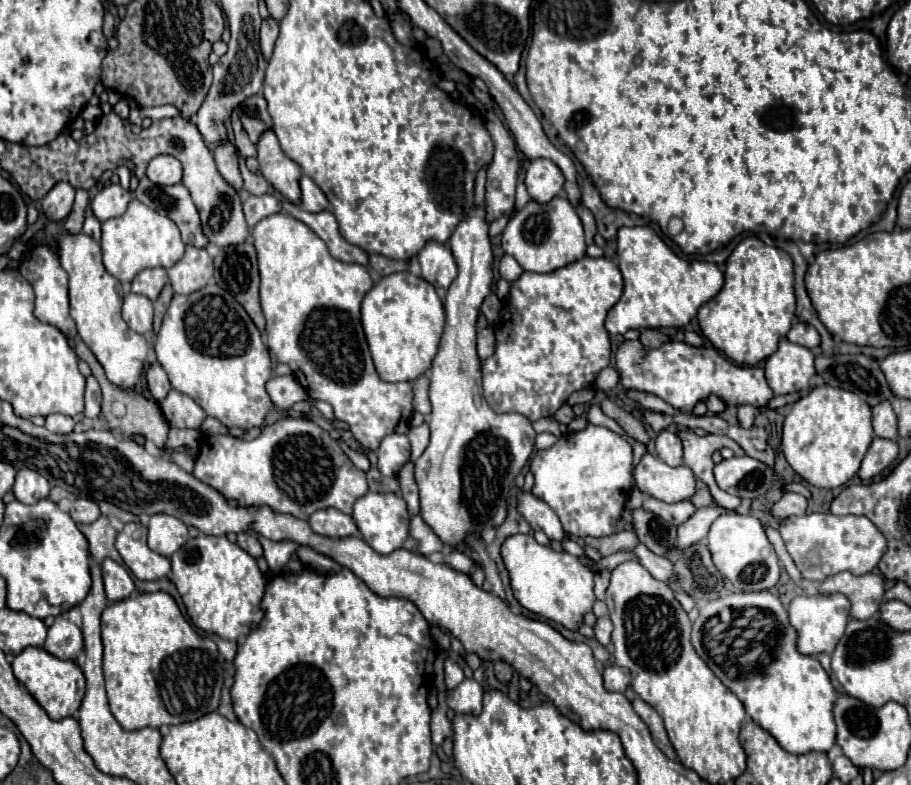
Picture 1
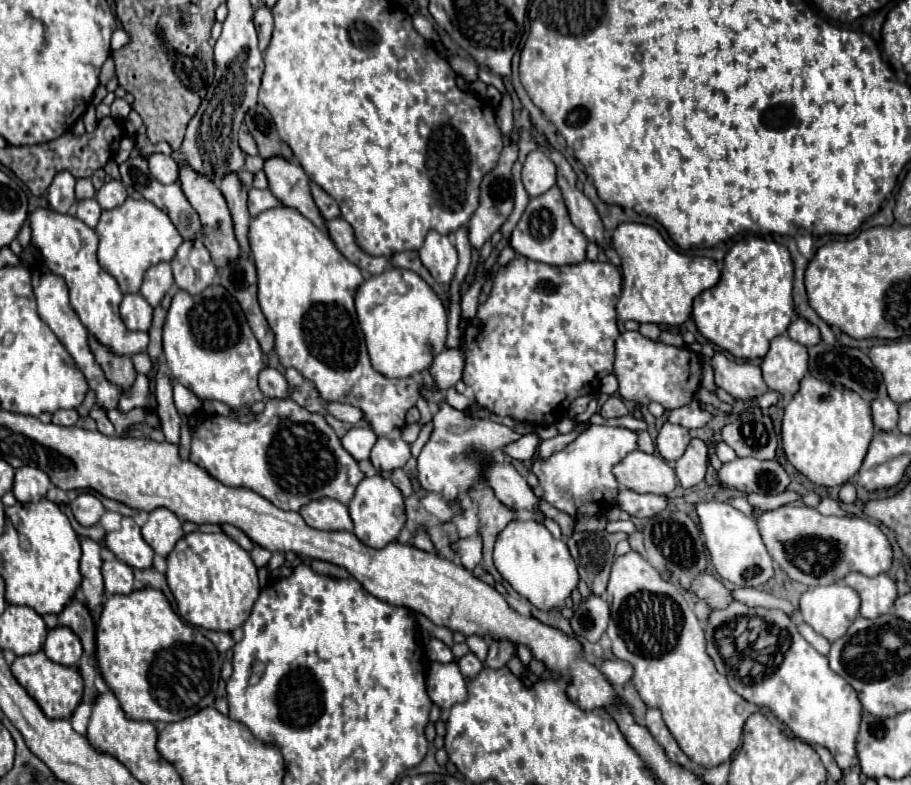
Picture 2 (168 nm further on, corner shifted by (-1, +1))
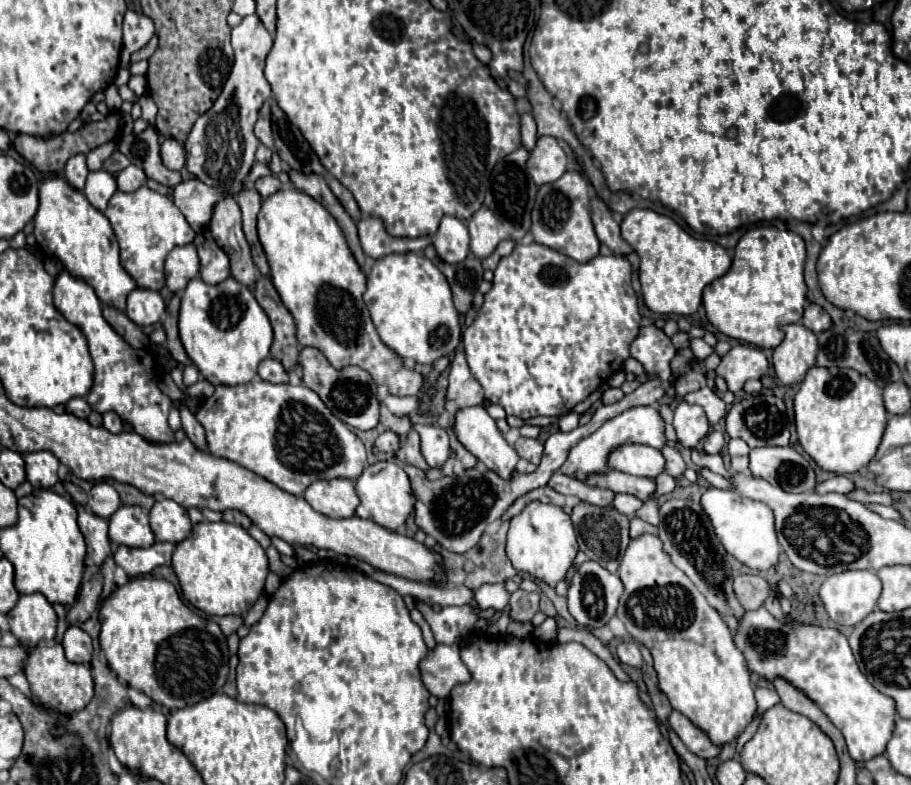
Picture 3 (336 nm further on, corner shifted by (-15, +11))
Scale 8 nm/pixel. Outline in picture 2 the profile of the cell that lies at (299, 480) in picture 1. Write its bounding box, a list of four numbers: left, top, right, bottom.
[190,397,364,511]

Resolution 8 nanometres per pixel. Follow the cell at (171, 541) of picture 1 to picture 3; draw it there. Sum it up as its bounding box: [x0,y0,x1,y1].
[150,499,192,545]

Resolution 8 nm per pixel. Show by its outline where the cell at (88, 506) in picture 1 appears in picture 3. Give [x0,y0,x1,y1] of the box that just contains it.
[88,483,120,519]

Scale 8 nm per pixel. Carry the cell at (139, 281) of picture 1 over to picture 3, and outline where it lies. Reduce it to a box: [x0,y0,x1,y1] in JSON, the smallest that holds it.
[164,245,198,293]

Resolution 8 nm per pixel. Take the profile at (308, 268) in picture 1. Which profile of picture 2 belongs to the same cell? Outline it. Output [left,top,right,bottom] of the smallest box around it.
[248,207,420,435]

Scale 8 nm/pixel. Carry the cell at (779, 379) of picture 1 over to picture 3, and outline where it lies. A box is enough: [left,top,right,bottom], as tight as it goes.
[772,323,818,385]

